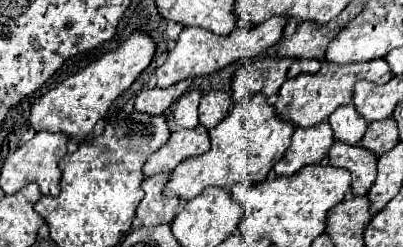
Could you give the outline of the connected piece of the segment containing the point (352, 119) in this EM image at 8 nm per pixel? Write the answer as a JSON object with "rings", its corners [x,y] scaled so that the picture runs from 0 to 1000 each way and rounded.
{"rings":[[[873,421],[834,437],[814,494],[829,526],[829,567],[849,567],[859,583],[888,583],[913,518],[908,486],[883,453],[883,437],[873,437]]]}

